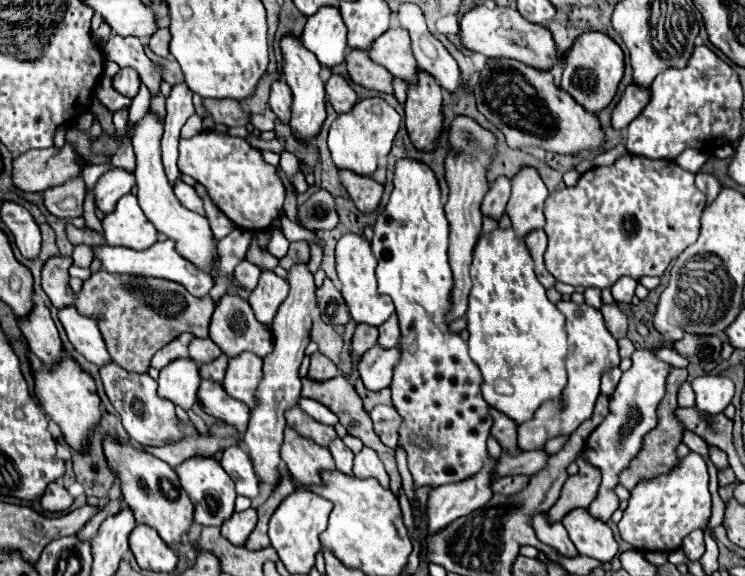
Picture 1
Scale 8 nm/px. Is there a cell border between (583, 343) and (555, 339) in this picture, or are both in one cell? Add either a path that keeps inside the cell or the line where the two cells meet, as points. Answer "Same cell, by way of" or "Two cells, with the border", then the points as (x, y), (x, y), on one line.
Two cells, with the border (556, 304), (560, 313), (565, 317), (565, 330), (569, 344), (572, 346), (566, 363), (567, 385), (561, 402)

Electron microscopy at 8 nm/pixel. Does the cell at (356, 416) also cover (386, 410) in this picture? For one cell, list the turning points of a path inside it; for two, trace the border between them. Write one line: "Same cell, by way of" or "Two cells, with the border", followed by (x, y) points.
Two cells, with the border (369, 412), (370, 417), (373, 421), (375, 432), (378, 434), (378, 437), (388, 447), (390, 447), (390, 449), (395, 449)

